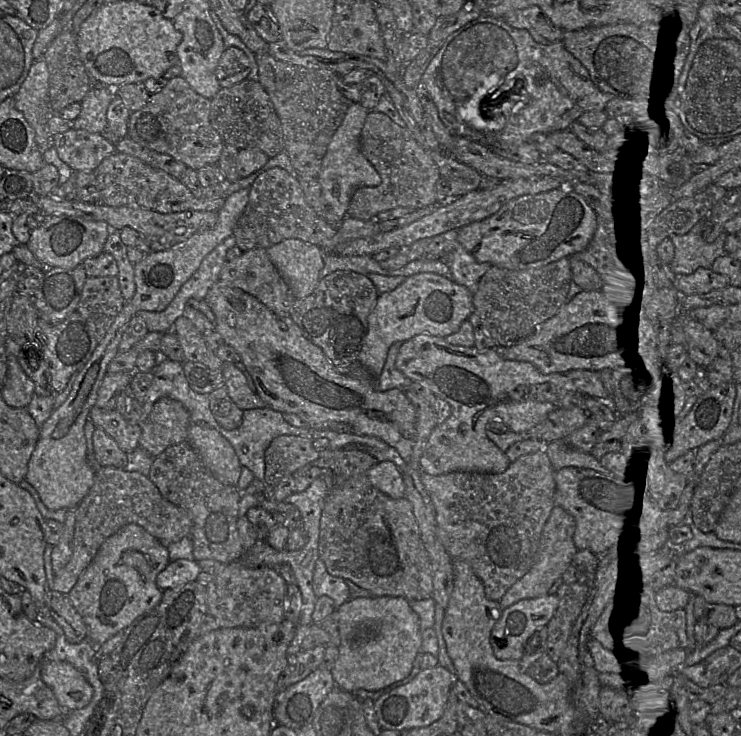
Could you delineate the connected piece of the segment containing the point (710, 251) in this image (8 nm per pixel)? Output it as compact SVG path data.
M705 217L683 235L673 234L669 238L674 246L674 256L669 264L675 276L691 274L700 267L710 268L713 261L725 253L725 236L721 233L712 243L707 243L702 236Z

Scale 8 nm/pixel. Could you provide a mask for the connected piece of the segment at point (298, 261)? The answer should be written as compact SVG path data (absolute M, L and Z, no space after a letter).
M290 238L266 250L296 299L303 299L314 292L324 266L321 247Z

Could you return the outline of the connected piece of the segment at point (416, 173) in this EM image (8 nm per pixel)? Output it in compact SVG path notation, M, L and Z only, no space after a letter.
M369 111L361 129L360 151L378 172L381 182L377 186L357 188L350 199L347 216L367 221L376 219L376 215L380 212L396 207L418 209L436 203L434 186L440 177L438 168L431 159L429 152L412 137L405 127L395 124L381 112Z

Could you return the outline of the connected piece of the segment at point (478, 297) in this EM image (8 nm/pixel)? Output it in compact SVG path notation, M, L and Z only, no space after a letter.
M568 257L526 270L510 270L491 265L472 293L473 312L469 321L473 328L481 327L495 341L496 347L512 345L557 313L566 303L571 281Z

